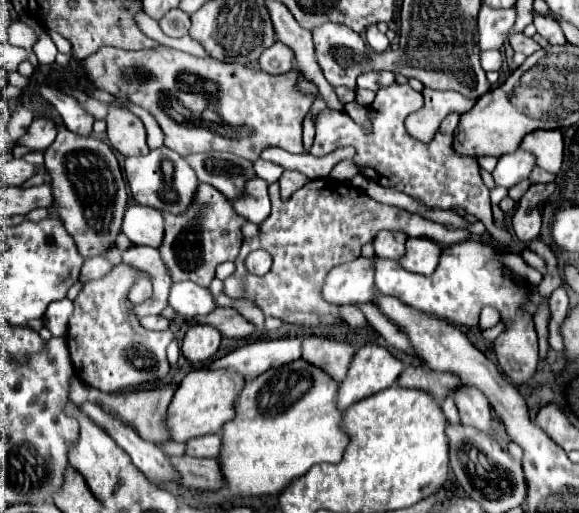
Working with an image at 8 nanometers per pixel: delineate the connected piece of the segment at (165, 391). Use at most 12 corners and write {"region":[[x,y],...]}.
{"region":[[75,378],[69,398],[99,404],[143,440],[171,440],[171,388],[107,394]]}

